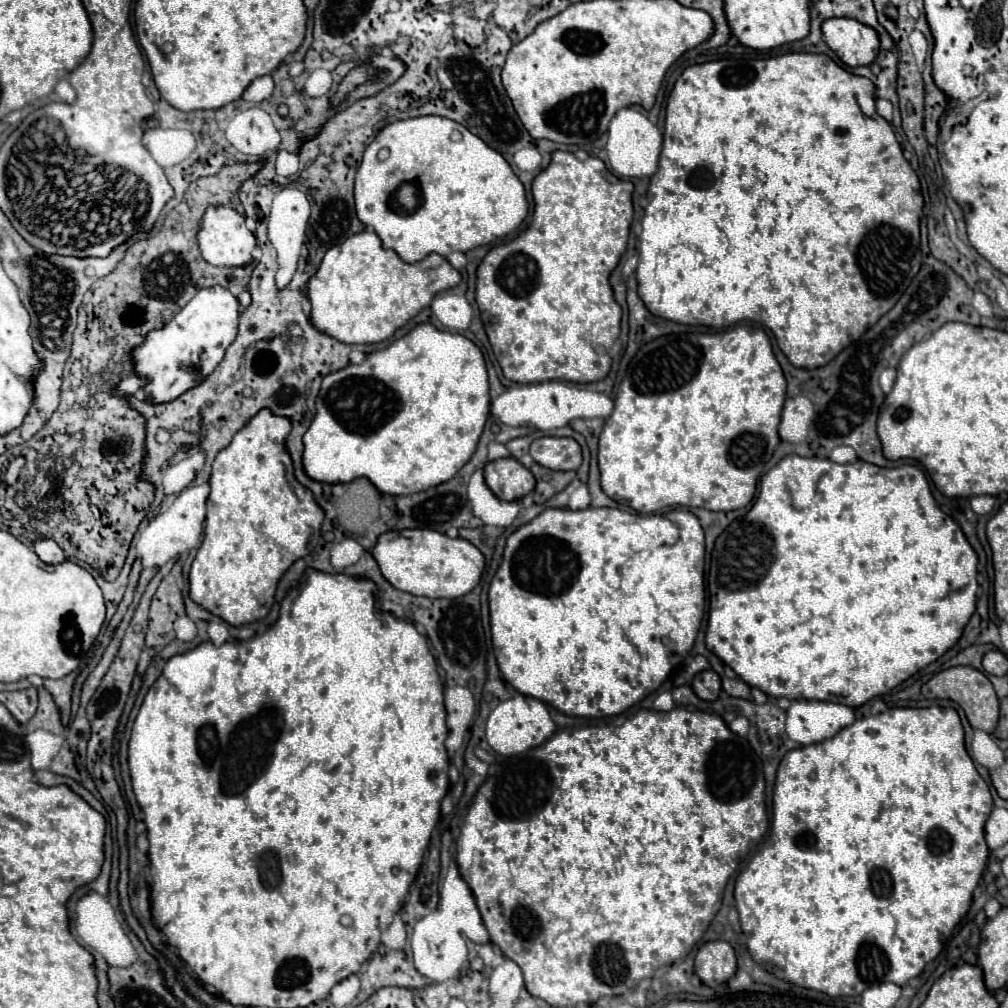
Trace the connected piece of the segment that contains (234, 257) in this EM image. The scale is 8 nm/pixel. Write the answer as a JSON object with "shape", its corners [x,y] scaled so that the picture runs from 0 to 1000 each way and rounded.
{"shape":[[[210,203],[202,211],[200,227],[196,231],[196,243],[198,243],[200,255],[208,263],[216,263],[216,265],[244,265],[244,263],[248,263],[252,259],[250,257],[250,249],[254,247],[254,235],[252,235],[252,231],[246,229],[246,225],[242,221],[242,213],[234,211],[230,205]]]}

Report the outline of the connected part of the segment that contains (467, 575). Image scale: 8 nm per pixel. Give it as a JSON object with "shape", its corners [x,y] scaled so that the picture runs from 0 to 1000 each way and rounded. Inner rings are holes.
{"shape":[[[399,525],[377,531],[369,545],[379,570],[397,586],[421,592],[452,594],[466,588],[480,566],[480,551],[462,535],[446,535],[429,525]]]}

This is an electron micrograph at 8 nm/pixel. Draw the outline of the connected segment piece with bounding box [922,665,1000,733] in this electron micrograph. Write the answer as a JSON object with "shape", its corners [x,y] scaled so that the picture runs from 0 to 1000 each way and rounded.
{"shape":[[[956,660],[956,662],[942,662],[938,666],[933,666],[915,682],[915,689],[919,693],[944,693],[946,697],[950,697],[956,703],[956,707],[966,723],[974,723],[978,727],[984,727],[990,717],[992,695],[988,691],[988,686],[986,686],[984,678],[980,676],[980,672],[966,662]]]}

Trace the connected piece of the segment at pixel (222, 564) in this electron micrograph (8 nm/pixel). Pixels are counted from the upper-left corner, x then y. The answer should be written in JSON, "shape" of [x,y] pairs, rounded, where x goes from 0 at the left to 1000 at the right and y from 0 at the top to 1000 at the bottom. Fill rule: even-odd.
{"shape":[[[258,406],[210,459],[210,487],[206,491],[204,525],[188,564],[188,592],[200,604],[216,610],[228,620],[240,620],[266,608],[266,600],[272,598],[272,586],[278,572],[294,555],[304,553],[312,545],[308,543],[308,533],[317,529],[317,521],[321,517],[321,507],[312,499],[310,487],[292,475],[290,455],[284,447],[288,426],[288,416],[272,412],[268,406]]]}

